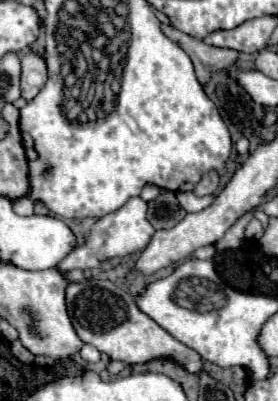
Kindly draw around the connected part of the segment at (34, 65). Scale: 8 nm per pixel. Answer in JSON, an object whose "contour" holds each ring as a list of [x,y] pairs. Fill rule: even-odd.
{"contour":[[[26,53],[22,59],[22,97],[26,101],[34,99],[38,95],[38,91],[44,87],[46,83],[46,63],[42,57],[38,57],[36,53]]]}

